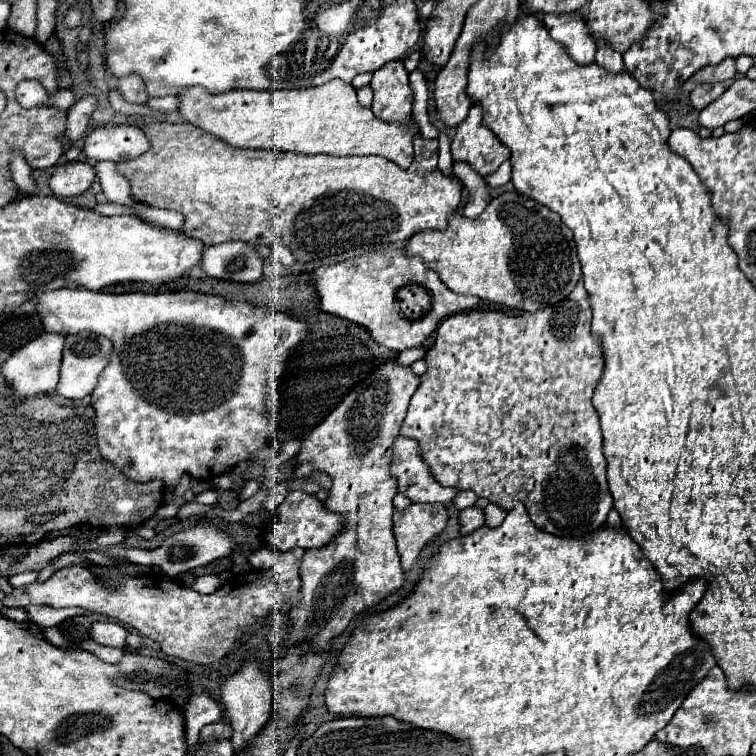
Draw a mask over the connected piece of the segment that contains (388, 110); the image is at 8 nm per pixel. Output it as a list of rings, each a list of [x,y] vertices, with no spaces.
[[[391,61],[373,73],[373,113],[387,123],[411,119],[413,91],[407,81],[407,71],[401,61]]]

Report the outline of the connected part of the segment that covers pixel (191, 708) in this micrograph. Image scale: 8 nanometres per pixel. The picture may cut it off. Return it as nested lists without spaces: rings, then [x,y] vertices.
[[[201,693],[195,695],[187,705],[185,705],[187,717],[185,717],[185,725],[187,725],[187,749],[193,749],[197,745],[199,739],[199,731],[203,725],[207,723],[215,723],[221,717],[221,709],[219,705],[213,701],[211,695]]]

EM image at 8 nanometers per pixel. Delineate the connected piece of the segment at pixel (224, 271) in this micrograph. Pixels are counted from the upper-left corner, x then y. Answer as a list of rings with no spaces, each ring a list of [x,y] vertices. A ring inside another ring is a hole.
[[[229,241],[207,247],[203,251],[201,267],[215,279],[255,283],[263,275],[263,257],[249,243]]]

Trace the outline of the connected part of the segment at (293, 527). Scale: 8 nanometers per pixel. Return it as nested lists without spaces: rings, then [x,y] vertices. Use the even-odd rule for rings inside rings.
[[[293,491],[289,493],[281,505],[277,507],[275,513],[274,524],[271,530],[270,537],[266,537],[268,545],[273,547],[273,551],[285,553],[291,551],[295,547],[323,547],[327,545],[335,533],[339,533],[341,529],[341,519],[337,513],[327,511],[323,507],[321,501],[317,501],[313,495],[307,495],[303,491]]]

